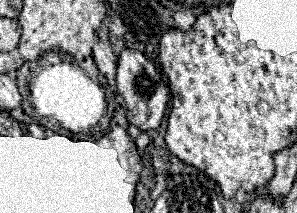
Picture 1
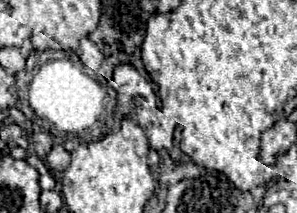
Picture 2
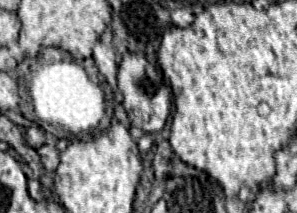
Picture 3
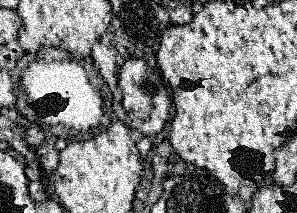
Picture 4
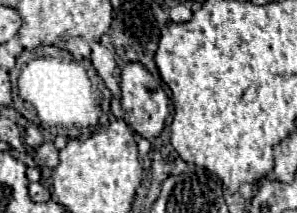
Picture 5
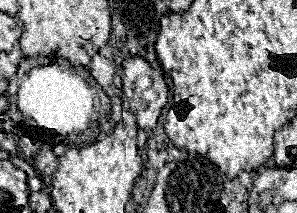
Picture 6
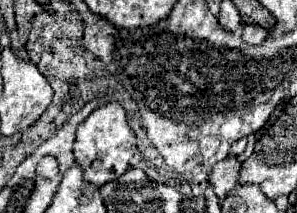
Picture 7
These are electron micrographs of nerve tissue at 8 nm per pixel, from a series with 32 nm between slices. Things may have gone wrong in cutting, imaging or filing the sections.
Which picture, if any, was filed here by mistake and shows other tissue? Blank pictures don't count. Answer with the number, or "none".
7

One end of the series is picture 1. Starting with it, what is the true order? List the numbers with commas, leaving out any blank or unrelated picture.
1, 3, 4, 5, 6, 2

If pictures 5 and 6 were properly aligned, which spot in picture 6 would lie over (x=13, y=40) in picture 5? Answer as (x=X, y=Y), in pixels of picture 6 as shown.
(x=14, y=50)

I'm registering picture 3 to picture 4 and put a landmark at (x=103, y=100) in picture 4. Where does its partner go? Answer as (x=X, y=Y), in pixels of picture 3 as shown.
(x=103, y=100)

